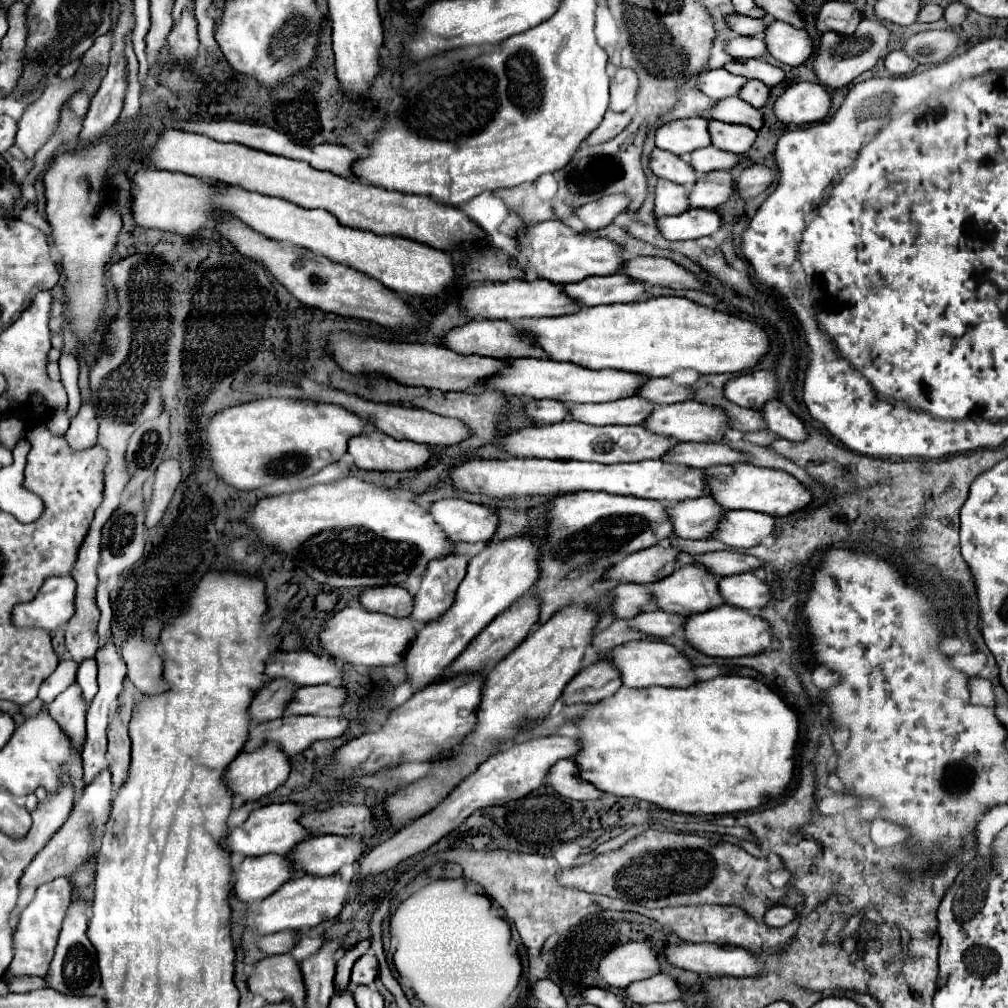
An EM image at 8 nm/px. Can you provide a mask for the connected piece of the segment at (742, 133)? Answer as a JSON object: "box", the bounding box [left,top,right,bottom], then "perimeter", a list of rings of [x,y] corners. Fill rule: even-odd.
{"box":[708,120,756,154],"perimeter":[[[712,120],[708,124],[708,132],[710,132],[712,144],[716,148],[734,152],[734,154],[744,154],[756,140],[756,130],[752,130],[748,126],[718,122],[718,120]]]}

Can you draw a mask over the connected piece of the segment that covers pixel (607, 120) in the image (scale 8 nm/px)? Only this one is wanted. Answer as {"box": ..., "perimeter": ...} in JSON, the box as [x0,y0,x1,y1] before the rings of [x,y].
{"box":[586,110,632,144],"perimeter":[[[612,110],[606,112],[604,120],[600,122],[600,126],[586,138],[588,144],[602,144],[602,142],[608,142],[612,140],[616,134],[620,134],[620,130],[624,130],[624,126],[628,126],[632,114],[630,112],[624,112],[624,114],[616,114]]]}

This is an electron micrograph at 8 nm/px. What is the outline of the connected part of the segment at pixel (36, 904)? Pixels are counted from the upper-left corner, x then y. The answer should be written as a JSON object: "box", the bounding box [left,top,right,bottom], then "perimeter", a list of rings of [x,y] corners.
{"box":[8,878,72,976],"perimeter":[[[56,878],[54,882],[38,886],[36,896],[28,904],[28,908],[22,912],[18,930],[14,934],[16,954],[14,954],[14,960],[8,970],[10,976],[44,976],[48,972],[70,898],[72,898],[72,886],[70,886],[68,878]]]}

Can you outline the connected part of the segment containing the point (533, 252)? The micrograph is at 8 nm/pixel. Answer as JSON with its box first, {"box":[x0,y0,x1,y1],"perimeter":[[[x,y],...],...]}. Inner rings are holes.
{"box":[512,220,626,284],"perimeter":[[[550,220],[550,222],[538,222],[534,226],[524,226],[522,238],[516,236],[518,242],[518,254],[512,256],[516,266],[522,272],[534,272],[538,278],[554,282],[554,284],[570,284],[580,282],[588,276],[604,276],[614,274],[620,268],[620,262],[626,260],[624,252],[608,238],[578,234],[572,228],[568,228],[564,222]],[[526,240],[530,246],[526,246]]]}

